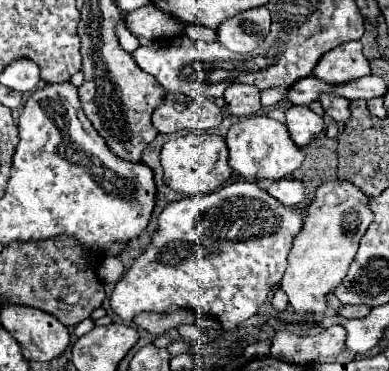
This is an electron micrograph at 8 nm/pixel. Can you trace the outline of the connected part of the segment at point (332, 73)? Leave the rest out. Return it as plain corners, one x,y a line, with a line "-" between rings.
360,40
342,44
342,48
334,48
334,52
326,52
318,68
314,68
314,76
332,86
346,84
368,74
370,74
370,62
362,54

